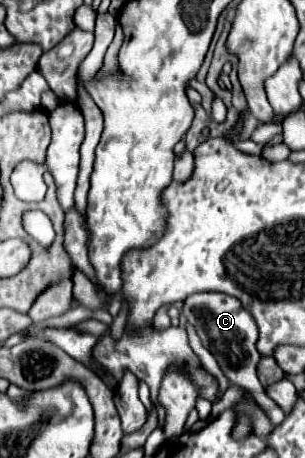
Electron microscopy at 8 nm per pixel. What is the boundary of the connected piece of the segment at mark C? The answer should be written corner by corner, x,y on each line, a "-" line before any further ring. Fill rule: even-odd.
219,292
191,294
185,300
183,316
187,318
187,322
191,322
197,328
197,334
199,334
203,346
217,358
217,362
223,368
229,382
237,384
241,388
247,388
253,394
253,398
259,400
265,392
255,374
255,366
261,358
255,348
257,324
249,316
249,312
241,306
241,302
229,294
219,294

